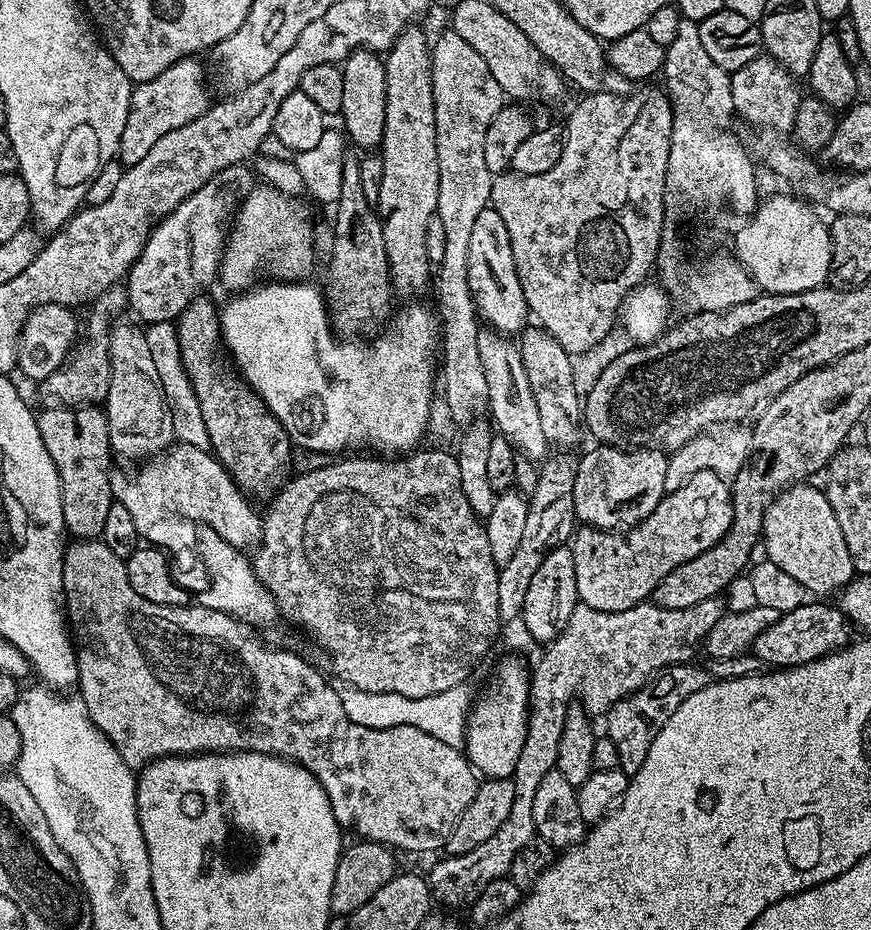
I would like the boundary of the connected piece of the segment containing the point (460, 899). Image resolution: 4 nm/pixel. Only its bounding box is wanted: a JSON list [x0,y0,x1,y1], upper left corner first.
[426,599,726,908]

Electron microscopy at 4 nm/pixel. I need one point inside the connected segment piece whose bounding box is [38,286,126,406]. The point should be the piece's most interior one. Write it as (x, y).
(83, 379)

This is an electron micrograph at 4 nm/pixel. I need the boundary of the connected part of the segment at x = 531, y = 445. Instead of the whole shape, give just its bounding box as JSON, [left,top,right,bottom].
[478,330,550,462]

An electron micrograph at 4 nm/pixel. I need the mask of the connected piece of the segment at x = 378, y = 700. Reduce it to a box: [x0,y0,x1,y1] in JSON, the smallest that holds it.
[334,680,474,748]

